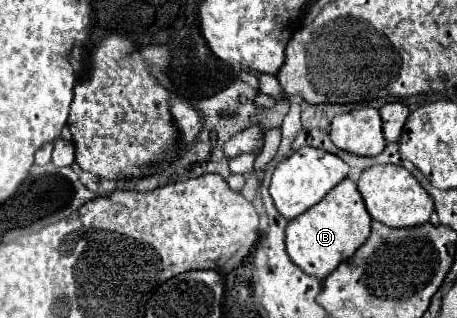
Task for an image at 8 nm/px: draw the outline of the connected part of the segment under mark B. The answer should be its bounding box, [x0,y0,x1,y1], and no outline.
[287,178,371,280]

